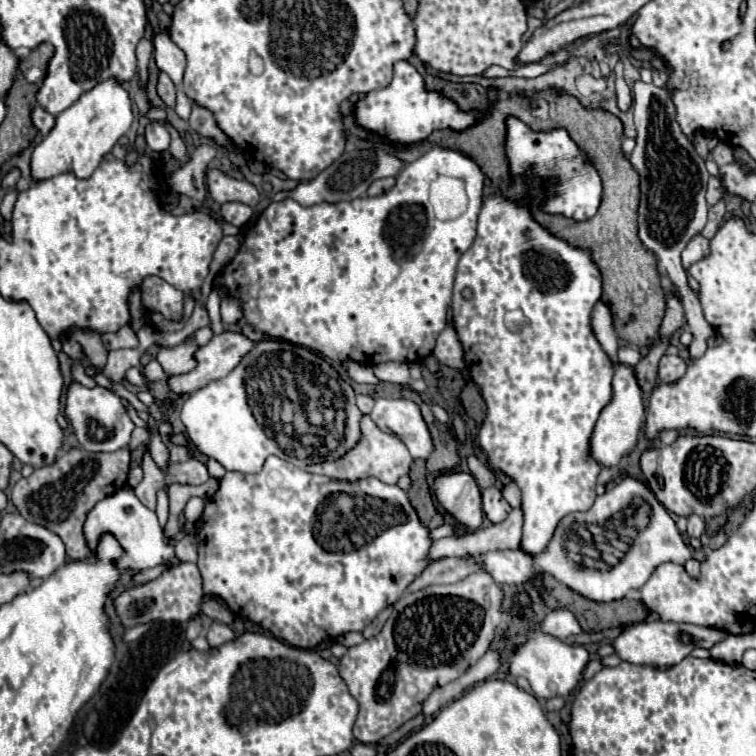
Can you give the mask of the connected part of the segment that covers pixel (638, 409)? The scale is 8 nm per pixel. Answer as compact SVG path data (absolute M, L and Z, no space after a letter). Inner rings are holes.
M619 364L613 376L613 400L609 406L603 408L595 432L591 438L591 456L603 466L617 466L637 444L639 430L643 426L645 406L643 406L643 392L637 384L635 368L629 364Z

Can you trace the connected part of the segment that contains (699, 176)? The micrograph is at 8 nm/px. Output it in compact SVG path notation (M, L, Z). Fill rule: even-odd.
M635 82L633 86L633 110L635 110L635 126L637 126L637 146L631 152L631 164L641 176L641 204L639 204L639 238L647 250L655 252L659 264L667 268L667 274L683 302L687 326L693 334L693 342L689 346L691 360L699 358L707 350L709 338L715 334L711 324L705 320L699 300L689 286L687 274L681 264L681 252L687 242L699 234L707 222L709 206L705 202L705 190L709 172L705 168L703 158L695 152L693 144L683 136L677 120L675 106L669 100L665 88L655 84Z

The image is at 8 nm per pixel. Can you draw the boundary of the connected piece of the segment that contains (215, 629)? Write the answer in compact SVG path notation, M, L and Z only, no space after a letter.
M213 622L211 628L207 630L207 640L209 640L209 646L211 648L217 648L229 640L233 640L235 634L233 630L227 626L227 624L221 624L221 622Z

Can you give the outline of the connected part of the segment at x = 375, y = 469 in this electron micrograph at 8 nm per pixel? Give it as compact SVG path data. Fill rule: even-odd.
M363 416L359 442L357 442L345 456L341 456L339 460L315 464L315 470L313 470L313 472L325 474L325 476L337 478L337 480L349 480L349 482L375 476L375 478L379 478L379 480L385 482L385 484L397 484L397 480L399 480L401 476L409 474L411 462L413 462L413 458L411 458L409 450L405 448L405 444L403 444L397 436L387 434L387 432L381 432L381 430L373 424L373 420L371 420L369 416Z

